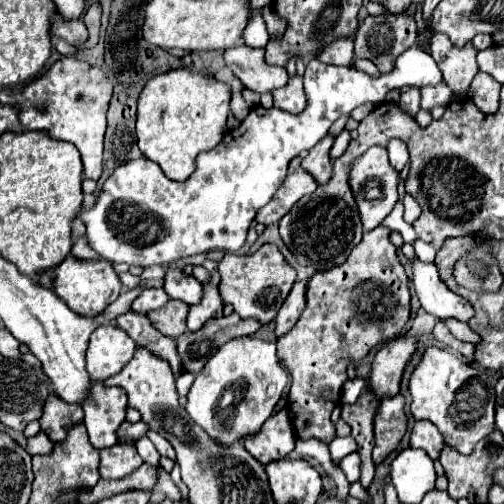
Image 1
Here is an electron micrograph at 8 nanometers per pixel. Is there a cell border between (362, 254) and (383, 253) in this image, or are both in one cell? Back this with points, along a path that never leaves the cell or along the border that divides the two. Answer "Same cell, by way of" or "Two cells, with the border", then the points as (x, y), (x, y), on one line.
Same cell, by way of (376, 249)

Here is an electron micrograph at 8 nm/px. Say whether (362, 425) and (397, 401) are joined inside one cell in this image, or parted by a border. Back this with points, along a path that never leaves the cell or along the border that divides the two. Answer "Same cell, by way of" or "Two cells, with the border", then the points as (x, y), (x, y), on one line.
Two cells, with the border (375, 463), (371, 457), (375, 442), (373, 431), (373, 419), (376, 410), (380, 405), (380, 399)

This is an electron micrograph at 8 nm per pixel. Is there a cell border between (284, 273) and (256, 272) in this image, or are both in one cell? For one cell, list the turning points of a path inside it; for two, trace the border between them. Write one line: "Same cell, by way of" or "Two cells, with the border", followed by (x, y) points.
Same cell, by way of (270, 274)

